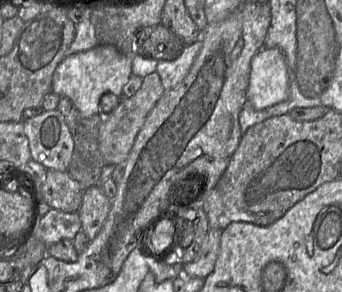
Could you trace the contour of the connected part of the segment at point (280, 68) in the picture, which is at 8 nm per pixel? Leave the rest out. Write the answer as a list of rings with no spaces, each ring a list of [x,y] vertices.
[[[263,47],[252,59],[248,103],[263,110],[285,101],[289,96],[289,79],[285,56],[278,48]]]

